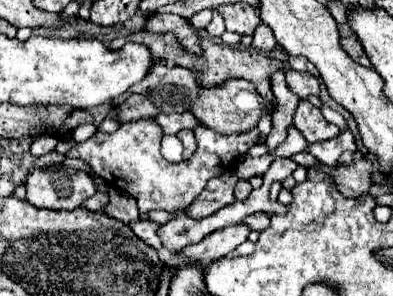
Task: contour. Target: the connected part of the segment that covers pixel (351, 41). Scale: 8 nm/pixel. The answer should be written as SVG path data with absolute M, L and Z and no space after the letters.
M356 36L342 38L340 44L342 44L344 52L346 52L354 62L358 62L358 64L362 64L362 66L372 66L370 60L368 60L368 56L366 56L366 52L364 52L364 48L362 48L362 44L360 44L360 40L356 40Z

